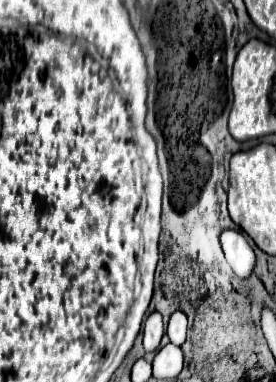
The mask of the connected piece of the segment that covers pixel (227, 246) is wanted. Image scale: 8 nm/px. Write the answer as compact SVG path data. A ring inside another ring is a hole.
M222 231L220 237L226 261L234 269L234 273L242 279L248 279L256 267L256 255L254 249L248 245L246 237L240 231Z

